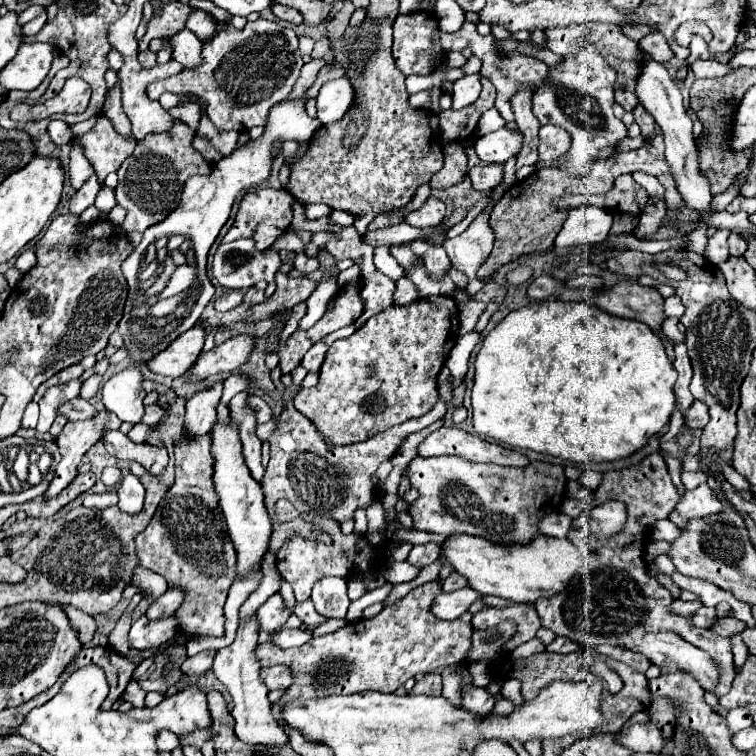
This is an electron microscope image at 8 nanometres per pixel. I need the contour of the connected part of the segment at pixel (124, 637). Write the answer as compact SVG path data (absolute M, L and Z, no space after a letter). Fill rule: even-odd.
M139 593L133 596L126 611L108 636L108 645L122 656L126 656L131 648L128 641L128 632L132 625L131 615L142 598L143 596Z

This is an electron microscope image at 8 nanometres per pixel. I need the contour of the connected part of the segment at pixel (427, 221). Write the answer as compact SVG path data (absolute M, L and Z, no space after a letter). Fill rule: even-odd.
M428 197L420 209L406 215L406 223L420 229L440 225L444 221L444 213L446 213L446 205L438 197Z

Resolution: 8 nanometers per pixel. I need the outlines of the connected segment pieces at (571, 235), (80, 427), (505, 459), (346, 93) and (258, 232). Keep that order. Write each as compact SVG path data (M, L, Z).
M582 205L570 209L568 219L554 241L554 247L566 249L574 245L602 243L610 233L610 227L612 227L612 213L602 207Z
M100 409L90 419L66 423L64 431L56 439L56 443L60 447L62 461L58 463L56 475L54 475L54 479L52 479L52 483L50 483L50 487L48 487L44 497L54 497L64 487L70 485L70 481L76 477L78 465L80 465L84 453L94 443L98 443L102 439L102 435L106 433L108 421L110 421L110 411Z
M440 427L430 433L420 445L418 455L438 457L438 455L456 455L470 463L496 463L496 465L514 465L526 467L528 457L508 449L504 445L490 443L478 435L470 435L458 427Z
M340 77L322 85L316 103L318 103L318 121L322 125L340 121L356 101L356 89L348 77Z
M258 187L252 193L248 193L238 209L236 221L230 227L230 231L226 233L226 237L222 239L224 243L228 241L236 241L240 237L250 237L256 241L256 247L260 249L268 249L272 245L272 241L284 233L284 229L292 223L292 207L294 207L294 197L286 191L286 189L266 189L266 187Z

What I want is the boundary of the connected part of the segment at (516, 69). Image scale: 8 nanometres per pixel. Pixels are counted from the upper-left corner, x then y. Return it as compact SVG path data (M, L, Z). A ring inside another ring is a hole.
M464 21L464 25L456 31L456 33L440 33L440 43L446 51L462 51L464 47L470 47L472 53L476 57L482 59L482 71L486 71L484 77L488 77L496 91L498 91L498 97L496 97L496 109L500 111L500 115L512 123L514 121L514 113L510 109L510 97L514 95L514 91L518 89L518 85L526 85L530 89L534 89L534 85L542 83L548 75L548 65L540 59L534 59L534 57L528 57L528 55L522 55L518 51L512 51L512 53L502 53L498 51L496 43L498 39L494 35L488 35L488 37L482 37L478 31L476 31L476 25L472 21Z

